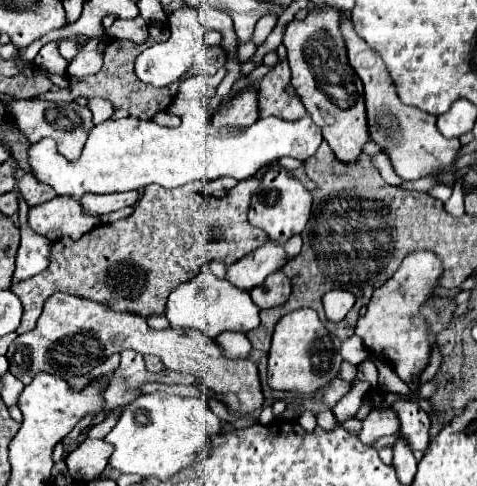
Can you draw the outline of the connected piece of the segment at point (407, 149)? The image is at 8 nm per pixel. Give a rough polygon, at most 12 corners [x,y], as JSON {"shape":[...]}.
{"shape":[[341,18],[365,86],[371,140],[407,182],[453,188],[461,150],[437,118],[407,106],[383,60]]}

